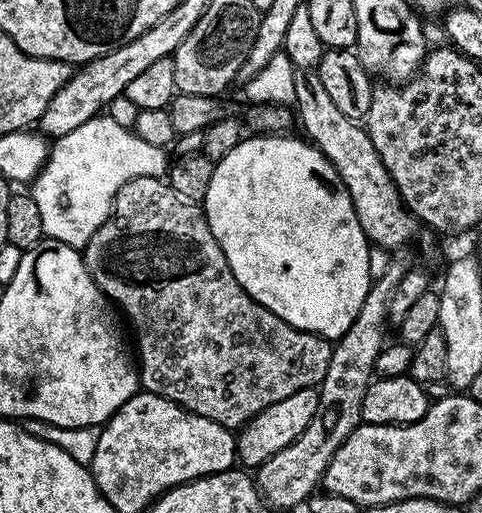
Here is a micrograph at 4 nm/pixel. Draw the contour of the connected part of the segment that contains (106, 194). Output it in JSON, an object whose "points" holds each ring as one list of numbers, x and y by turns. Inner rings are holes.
{"points":[[95,116,68,135,62,135,51,143,47,162,30,183,30,193,34,204,38,204,42,228,47,237,67,246,82,248,88,243,90,236,94,236,94,232,98,232,100,225,108,219,122,184,135,178,164,178,167,175,170,162,160,155,163,153,132,154,132,142,134,143,133,135,126,132,125,126,110,117]]}

